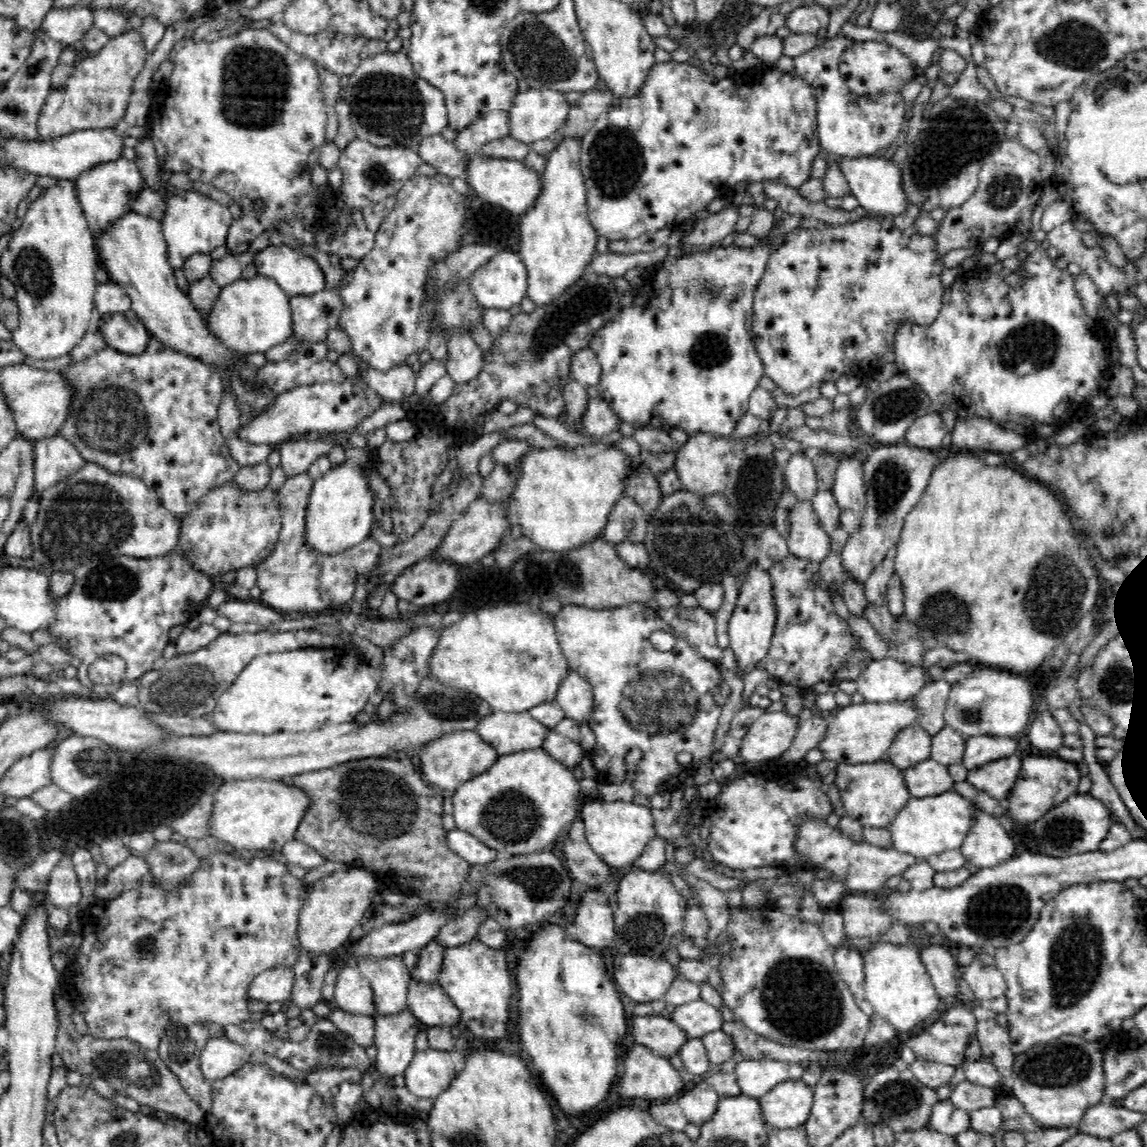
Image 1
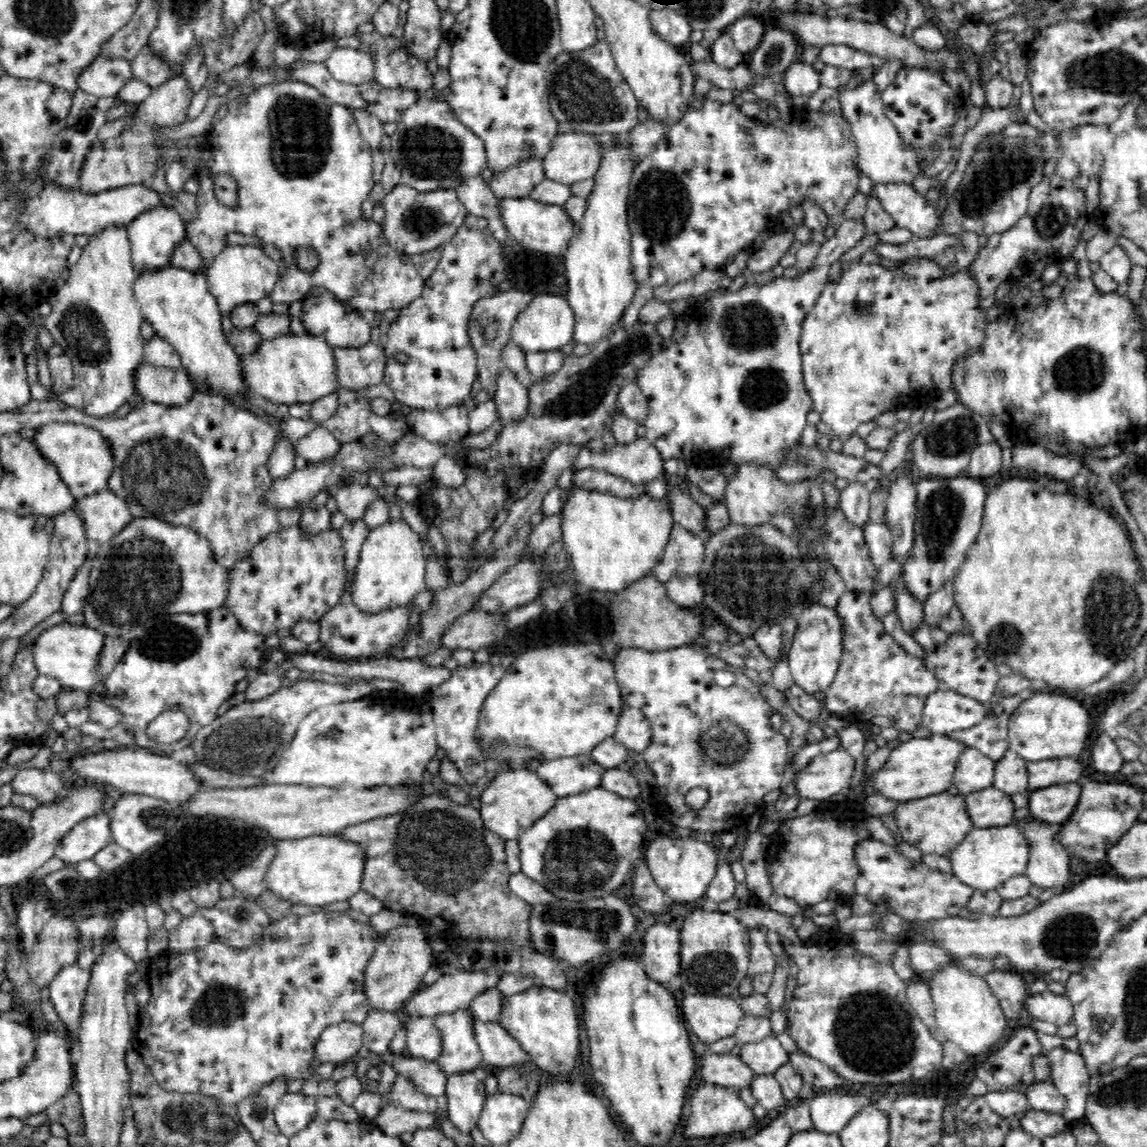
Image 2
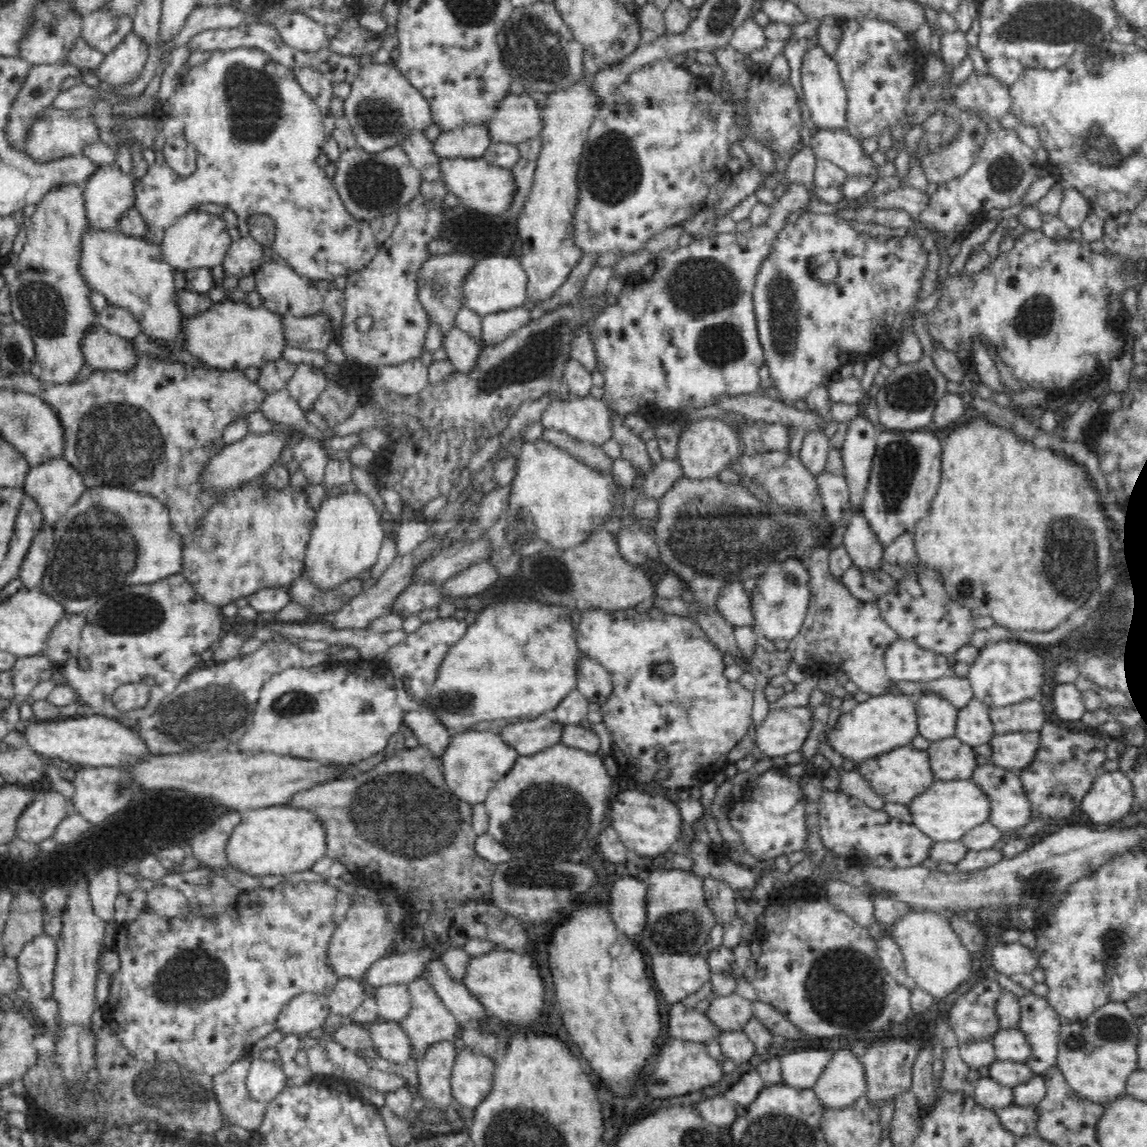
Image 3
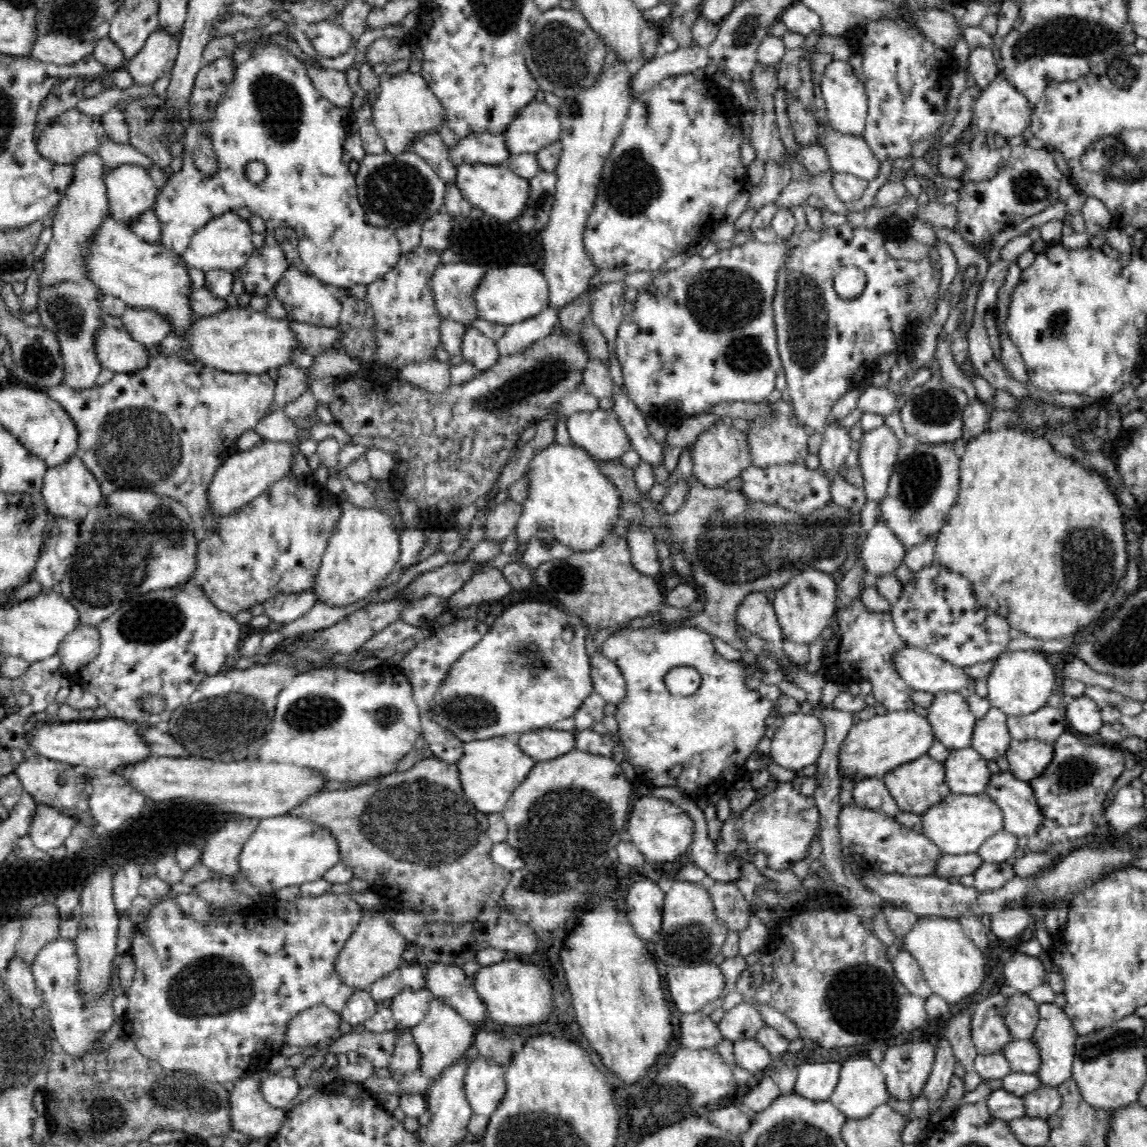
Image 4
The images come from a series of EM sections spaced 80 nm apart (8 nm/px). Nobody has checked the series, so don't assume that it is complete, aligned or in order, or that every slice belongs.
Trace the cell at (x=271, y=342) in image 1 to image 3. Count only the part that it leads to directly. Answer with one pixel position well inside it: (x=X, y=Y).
(x=231, y=336)

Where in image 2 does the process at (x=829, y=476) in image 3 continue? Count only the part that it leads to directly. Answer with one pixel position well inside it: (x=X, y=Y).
(x=878, y=538)

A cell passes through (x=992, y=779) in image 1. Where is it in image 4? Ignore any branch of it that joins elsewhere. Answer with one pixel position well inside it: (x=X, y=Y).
(x=1027, y=759)

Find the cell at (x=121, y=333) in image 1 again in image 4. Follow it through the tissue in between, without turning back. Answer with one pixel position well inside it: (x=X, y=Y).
(x=116, y=350)

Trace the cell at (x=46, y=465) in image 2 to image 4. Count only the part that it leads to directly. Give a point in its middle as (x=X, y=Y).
(x=0, y=464)

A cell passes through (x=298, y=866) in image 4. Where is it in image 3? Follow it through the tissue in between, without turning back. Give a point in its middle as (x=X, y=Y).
(x=282, y=839)

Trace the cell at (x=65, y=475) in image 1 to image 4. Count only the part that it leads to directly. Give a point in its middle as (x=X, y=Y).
(x=71, y=490)

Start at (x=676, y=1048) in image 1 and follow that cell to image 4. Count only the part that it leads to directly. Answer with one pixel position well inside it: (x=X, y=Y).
(x=698, y=1032)

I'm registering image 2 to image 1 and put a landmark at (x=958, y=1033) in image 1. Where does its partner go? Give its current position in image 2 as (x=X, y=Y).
(x=1032, y=1063)

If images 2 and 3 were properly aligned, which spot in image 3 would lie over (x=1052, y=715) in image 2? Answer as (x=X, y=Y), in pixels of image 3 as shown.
(x=1017, y=667)

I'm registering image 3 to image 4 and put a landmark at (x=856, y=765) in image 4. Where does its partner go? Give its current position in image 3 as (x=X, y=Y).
(x=836, y=752)

